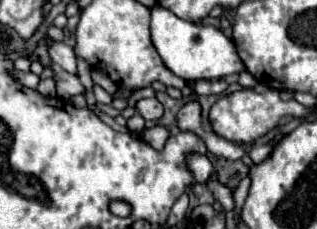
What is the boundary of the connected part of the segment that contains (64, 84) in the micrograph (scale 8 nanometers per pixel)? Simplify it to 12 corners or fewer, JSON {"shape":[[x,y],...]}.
{"shape":[[54,64],[56,92],[60,98],[70,100],[84,94],[84,86],[78,76],[68,74]]}

